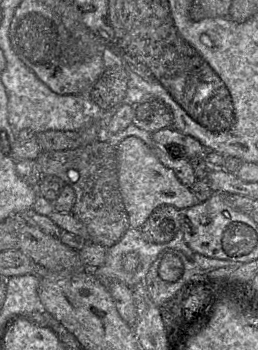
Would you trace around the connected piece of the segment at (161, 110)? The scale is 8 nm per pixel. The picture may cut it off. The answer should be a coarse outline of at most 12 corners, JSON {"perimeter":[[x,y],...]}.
{"perimeter":[[150,94],[132,104],[132,124],[153,133],[172,126],[170,108]]}

